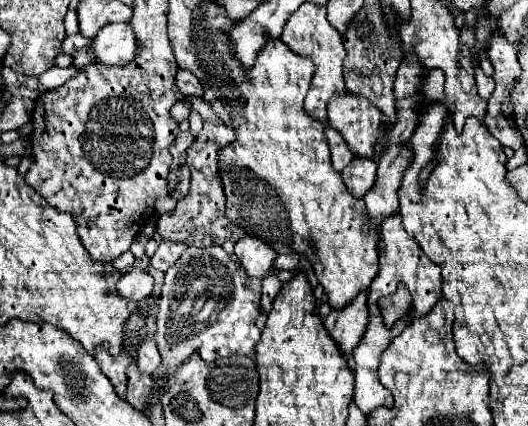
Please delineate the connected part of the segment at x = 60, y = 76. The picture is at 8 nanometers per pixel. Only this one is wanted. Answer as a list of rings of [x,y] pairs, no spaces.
[[[68,66],[68,68],[48,68],[44,74],[38,76],[38,82],[50,90],[50,88],[58,88],[60,84],[64,84],[68,78],[72,78],[78,72],[78,68]]]

